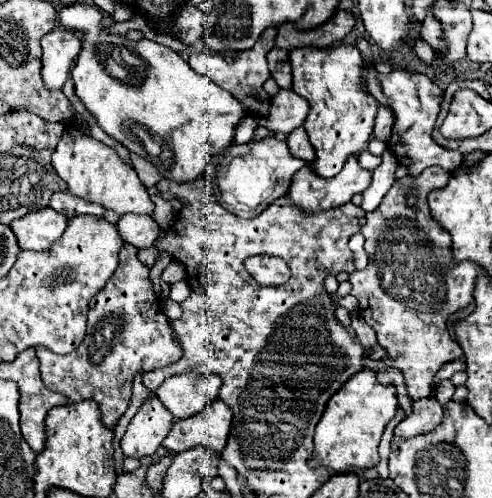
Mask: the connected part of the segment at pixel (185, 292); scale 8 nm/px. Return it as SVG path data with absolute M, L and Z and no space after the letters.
M185 280L175 282L175 284L171 286L171 294L169 294L171 300L175 300L175 302L183 302L187 296L189 296L189 284L187 284Z

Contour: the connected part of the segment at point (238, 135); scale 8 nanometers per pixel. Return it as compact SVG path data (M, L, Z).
M247 116L235 130L235 144L247 144L253 138L255 128L257 128L257 118Z

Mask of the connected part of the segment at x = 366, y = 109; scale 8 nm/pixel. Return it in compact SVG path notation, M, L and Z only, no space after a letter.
M301 46L289 52L293 68L293 90L303 96L311 110L305 120L305 130L317 152L313 168L317 174L329 178L341 172L345 160L359 154L373 134L379 102L363 90L365 62L355 46L315 48Z

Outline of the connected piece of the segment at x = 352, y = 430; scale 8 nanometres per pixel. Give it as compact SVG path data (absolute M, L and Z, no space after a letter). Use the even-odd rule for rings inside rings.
M363 368L353 374L341 388L335 392L315 428L313 458L317 464L327 466L333 472L353 472L379 462L379 440L385 426L397 414L397 390L393 384L385 386L377 380L377 372Z

